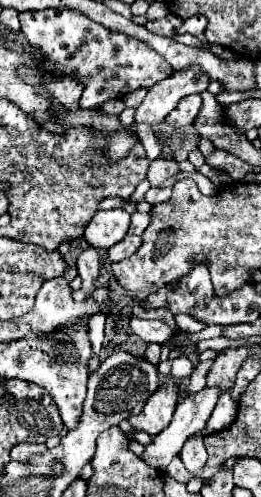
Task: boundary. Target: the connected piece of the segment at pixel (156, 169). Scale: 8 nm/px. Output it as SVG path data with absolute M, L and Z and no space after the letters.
M153 160L147 172L147 180L151 182L151 186L159 186L163 180L173 178L179 174L179 164L175 160Z

